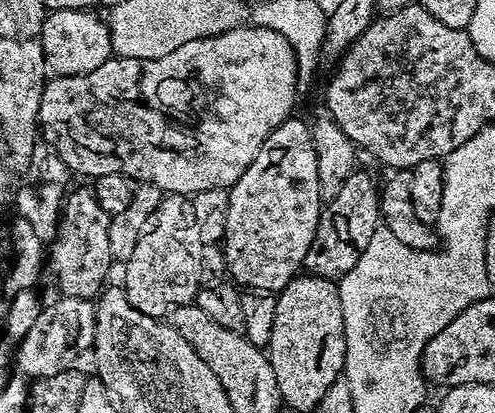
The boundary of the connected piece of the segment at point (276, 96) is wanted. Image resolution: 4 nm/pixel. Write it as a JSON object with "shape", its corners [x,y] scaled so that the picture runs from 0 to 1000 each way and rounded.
{"shape":[[[523,58],[509,68],[404,90],[321,143],[228,133],[182,177],[99,186],[75,281],[89,339],[154,426],[194,433],[246,419],[279,443],[313,448],[335,470],[388,472],[426,453],[463,458],[507,404],[547,317],[584,291],[600,245],[604,169],[592,107],[564,75]]]}

